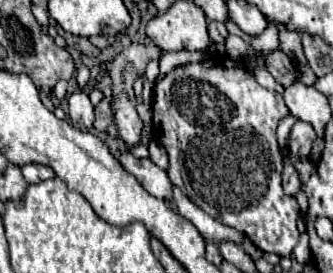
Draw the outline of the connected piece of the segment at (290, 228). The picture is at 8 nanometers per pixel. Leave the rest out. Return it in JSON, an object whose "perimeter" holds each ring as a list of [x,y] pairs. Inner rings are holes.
{"perimeter":[[[222,57],[222,59],[210,59],[210,61],[202,61],[202,63],[190,63],[190,65],[182,65],[182,67],[176,67],[172,69],[164,79],[158,79],[156,81],[156,87],[154,87],[154,139],[166,147],[168,151],[168,157],[170,157],[170,169],[168,169],[168,177],[174,179],[174,173],[176,173],[176,167],[180,169],[180,179],[182,179],[182,185],[184,185],[184,191],[188,195],[188,199],[192,203],[196,203],[200,209],[204,209],[208,215],[212,215],[214,219],[218,219],[220,223],[228,225],[228,227],[234,227],[236,231],[244,233],[260,251],[268,251],[268,253],[276,253],[280,257],[290,257],[292,255],[292,249],[296,247],[298,243],[298,227],[296,227],[296,221],[300,217],[300,207],[296,203],[294,197],[286,195],[282,191],[282,153],[280,153],[280,147],[278,147],[278,141],[276,141],[276,127],[280,123],[282,117],[286,117],[290,111],[286,109],[286,103],[284,103],[284,97],[280,93],[272,93],[268,89],[264,89],[262,85],[258,85],[258,81],[254,79],[254,75],[238,61],[230,59],[230,57]],[[162,101],[166,105],[166,117],[162,117]]]}

